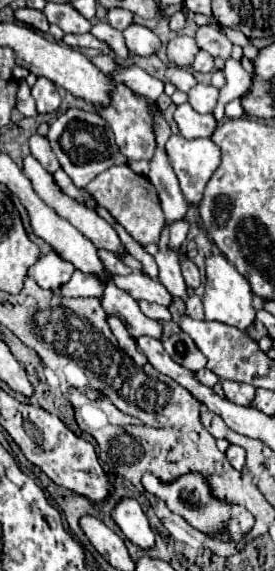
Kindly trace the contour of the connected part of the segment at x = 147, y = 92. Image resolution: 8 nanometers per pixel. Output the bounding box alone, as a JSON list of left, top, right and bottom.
[113,65,165,103]

